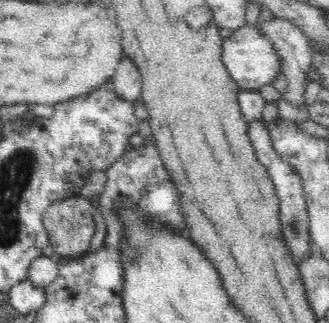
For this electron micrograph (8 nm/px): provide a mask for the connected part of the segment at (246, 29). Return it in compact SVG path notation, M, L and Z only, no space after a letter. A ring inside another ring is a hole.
M244 24L223 39L221 59L241 90L259 90L265 84L271 84L281 74L281 57L277 49L259 27L253 27L251 24Z

